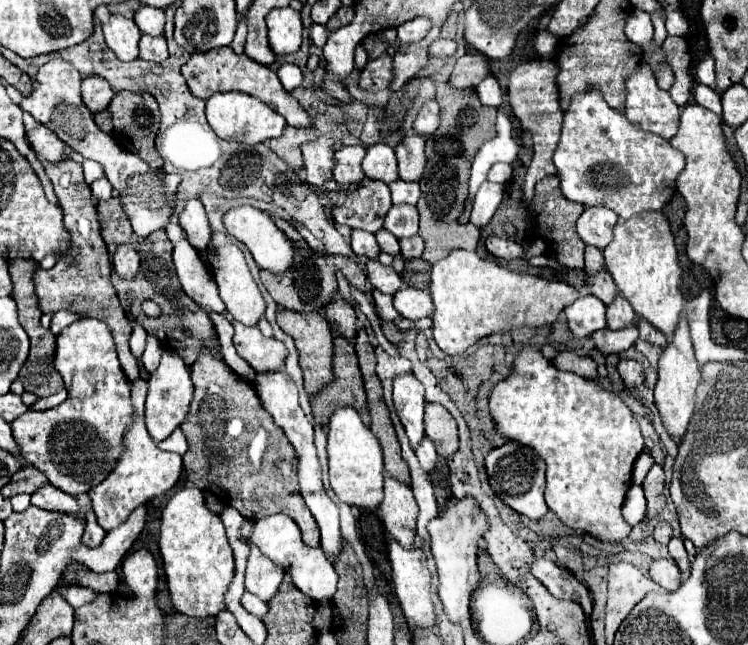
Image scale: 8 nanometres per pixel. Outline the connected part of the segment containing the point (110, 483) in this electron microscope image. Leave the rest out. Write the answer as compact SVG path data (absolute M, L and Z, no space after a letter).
M143 378L131 382L131 402L133 402L133 408L137 410L137 418L125 434L125 452L123 452L119 464L115 466L115 470L101 484L97 484L95 488L89 490L97 522L105 532L121 526L125 522L125 518L129 518L129 514L137 506L171 490L183 470L181 456L175 452L159 450L157 444L153 442L153 438L149 436L149 432L145 428L145 418L143 418L145 396L147 396L147 382Z

